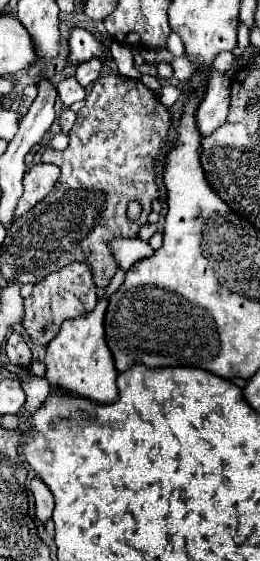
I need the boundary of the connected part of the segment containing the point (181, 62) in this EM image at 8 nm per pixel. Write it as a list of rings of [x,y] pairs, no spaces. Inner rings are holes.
[[[186,56],[174,58],[170,64],[172,64],[172,68],[174,68],[174,78],[180,80],[180,82],[188,82],[188,80],[196,74],[196,66],[190,64],[190,60],[188,60]]]

